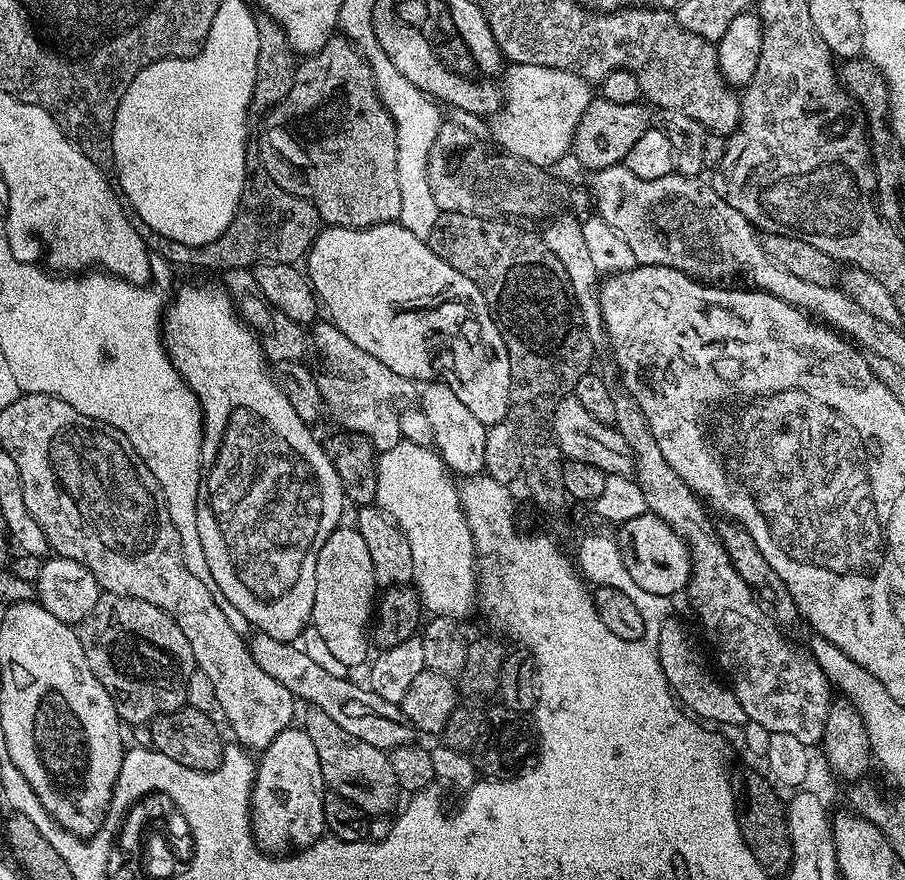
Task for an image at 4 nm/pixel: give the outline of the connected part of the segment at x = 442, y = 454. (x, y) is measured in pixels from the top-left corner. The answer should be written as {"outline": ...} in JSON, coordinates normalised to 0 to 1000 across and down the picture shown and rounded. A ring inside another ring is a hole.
{"outline":[[[498,435],[471,438],[464,445],[462,463],[475,478],[481,495],[481,513],[496,533],[504,539],[510,536],[508,539],[515,543],[531,540],[535,536],[539,489],[536,478],[519,470],[519,461],[514,461],[510,452],[506,452],[503,440]]]}

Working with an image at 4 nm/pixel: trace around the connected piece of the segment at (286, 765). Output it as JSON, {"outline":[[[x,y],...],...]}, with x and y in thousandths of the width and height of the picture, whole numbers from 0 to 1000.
{"outline":[[[324,825],[312,830],[296,850],[291,851],[288,864],[283,868],[283,884],[278,888],[278,908],[276,910],[276,931],[278,953],[284,964],[297,970],[318,970],[324,966],[344,964],[359,949],[358,907],[360,892],[356,884],[356,870],[351,870],[351,852],[335,826]]]}

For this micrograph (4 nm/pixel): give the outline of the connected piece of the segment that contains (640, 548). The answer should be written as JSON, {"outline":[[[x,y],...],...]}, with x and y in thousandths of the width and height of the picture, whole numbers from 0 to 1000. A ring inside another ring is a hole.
{"outline":[[[714,581],[707,588],[690,593],[687,602],[687,618],[693,627],[690,636],[701,661],[709,672],[743,680],[746,673],[755,674],[759,669],[765,655],[765,632],[758,615],[740,597],[731,593],[731,589],[722,582]]]}

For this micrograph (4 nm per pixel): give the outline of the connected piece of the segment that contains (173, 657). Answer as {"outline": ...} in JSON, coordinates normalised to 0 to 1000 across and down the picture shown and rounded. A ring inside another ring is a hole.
{"outline":[[[112,672],[104,693],[86,710],[97,760],[113,775],[138,824],[167,824],[173,814],[207,801],[207,775],[218,760],[214,739],[197,707],[175,689]]]}

